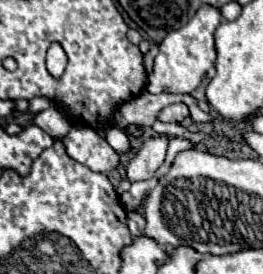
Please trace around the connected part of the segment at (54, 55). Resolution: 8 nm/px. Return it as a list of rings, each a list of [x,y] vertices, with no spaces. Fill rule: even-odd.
[[[53,43],[47,49],[47,69],[53,77],[61,77],[67,67],[67,55],[59,43]]]

